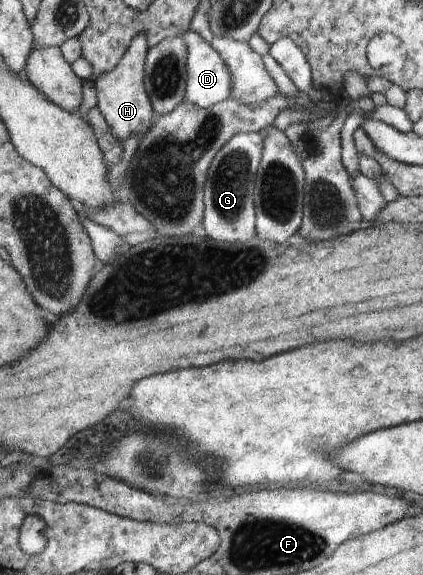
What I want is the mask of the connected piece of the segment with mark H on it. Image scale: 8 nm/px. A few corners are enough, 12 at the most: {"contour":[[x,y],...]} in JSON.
{"contour":[[143,33],[94,81],[97,107],[122,144],[156,118],[144,85]]}

